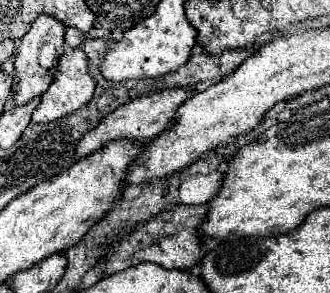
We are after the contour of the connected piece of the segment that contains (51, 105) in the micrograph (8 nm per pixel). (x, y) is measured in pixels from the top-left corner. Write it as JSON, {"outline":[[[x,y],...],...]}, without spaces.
{"outline":[[[65,49],[65,53],[59,59],[59,73],[55,75],[55,81],[51,83],[49,91],[41,97],[41,105],[33,111],[35,123],[49,123],[55,119],[61,119],[63,115],[69,115],[81,107],[85,107],[93,99],[95,91],[95,79],[89,75],[89,59],[81,49]]]}

